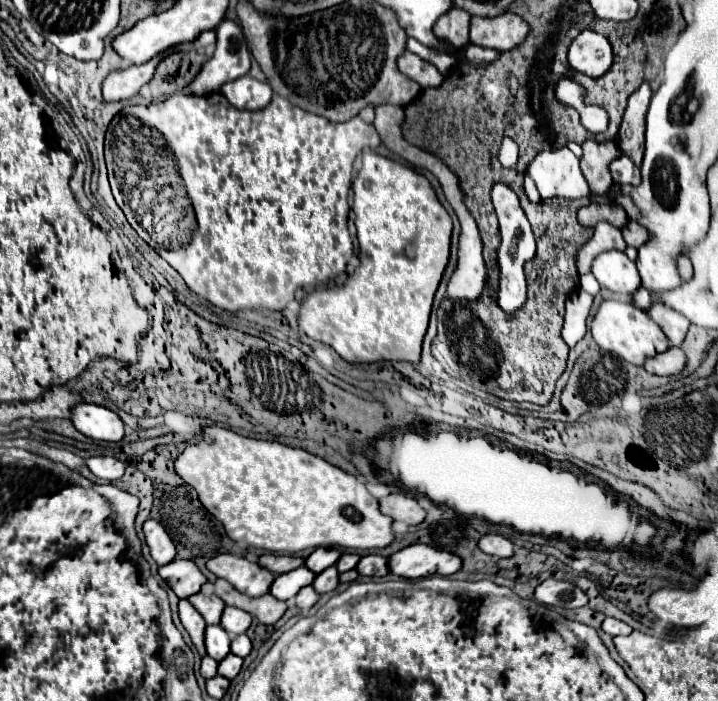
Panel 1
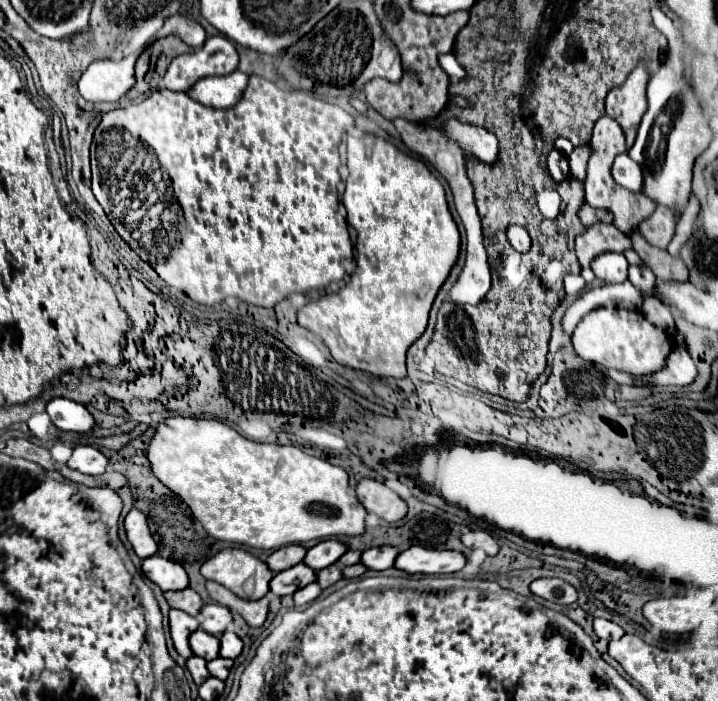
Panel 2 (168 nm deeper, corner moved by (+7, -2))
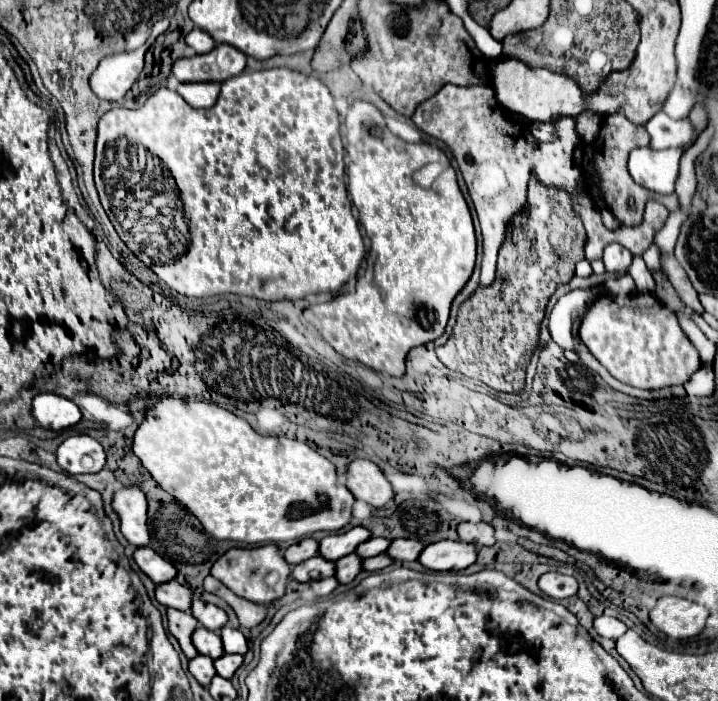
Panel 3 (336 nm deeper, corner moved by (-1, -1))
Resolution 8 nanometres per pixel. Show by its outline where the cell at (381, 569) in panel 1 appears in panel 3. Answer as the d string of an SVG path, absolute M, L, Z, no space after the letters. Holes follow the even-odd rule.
M393 540L385 554L393 562L407 562L407 560L417 560L421 550L423 550L423 544L419 540Z

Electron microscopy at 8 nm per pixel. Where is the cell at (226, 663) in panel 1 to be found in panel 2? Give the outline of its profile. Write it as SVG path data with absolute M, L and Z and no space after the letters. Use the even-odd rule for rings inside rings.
M217 657L217 659L213 659L213 661L209 661L209 663L207 663L209 673L211 673L213 677L221 679L221 681L225 681L225 679L227 679L227 675L229 675L229 669L231 669L231 667L233 667L233 659L225 659L225 657Z

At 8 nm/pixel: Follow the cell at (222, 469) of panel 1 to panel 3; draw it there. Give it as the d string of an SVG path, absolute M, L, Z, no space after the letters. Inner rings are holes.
M163 398L155 408L147 410L145 422L139 426L133 438L133 452L141 458L143 466L151 472L155 482L167 490L171 496L175 496L179 502L183 502L203 524L205 533L217 540L235 540L235 542L245 542L245 544L277 544L277 542L287 542L295 538L305 538L311 536L313 532L337 532L345 528L351 522L351 512L355 498L349 492L347 486L343 486L337 480L337 468L333 462L329 462L325 456L317 454L313 448L309 448L303 442L289 440L289 438L271 438L271 436L261 436L257 434L247 420L231 414L229 410L223 410L219 406L207 404L207 402L187 402L187 400L175 400L175 398Z

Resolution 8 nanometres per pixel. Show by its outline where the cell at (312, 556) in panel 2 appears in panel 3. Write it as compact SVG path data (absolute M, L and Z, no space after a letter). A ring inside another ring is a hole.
M355 526L355 528L347 530L347 532L325 536L319 542L319 556L329 560L329 562L337 562L339 558L355 552L355 548L361 542L367 542L369 538L371 538L371 532L367 528L363 528L363 526Z

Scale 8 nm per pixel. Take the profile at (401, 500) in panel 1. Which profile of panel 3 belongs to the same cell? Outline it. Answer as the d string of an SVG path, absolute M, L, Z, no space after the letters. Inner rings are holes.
M353 460L347 472L347 488L357 500L371 504L377 510L393 506L393 486L381 472L381 468L369 460Z

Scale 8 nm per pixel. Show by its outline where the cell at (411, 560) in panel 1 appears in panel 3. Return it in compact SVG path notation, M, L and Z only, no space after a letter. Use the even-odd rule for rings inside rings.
M441 540L423 548L423 554L417 558L427 570L433 572L449 572L449 570L465 570L475 564L477 554L473 544Z

